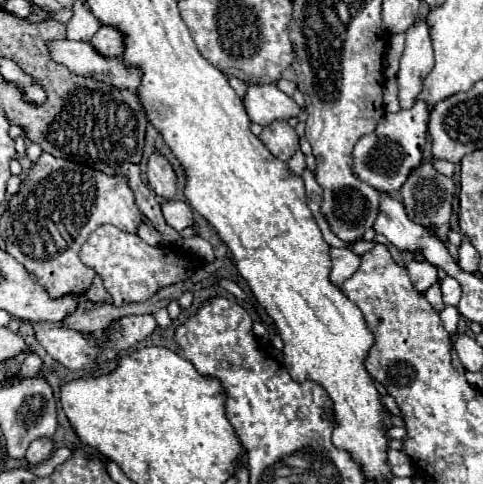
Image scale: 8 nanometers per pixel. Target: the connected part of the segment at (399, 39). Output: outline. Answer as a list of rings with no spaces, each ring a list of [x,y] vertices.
[[[392,35],[390,37],[390,45],[388,45],[388,53],[386,53],[386,77],[394,79],[398,73],[398,61],[400,55],[404,51],[404,35]]]

